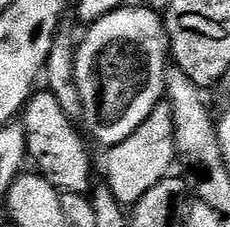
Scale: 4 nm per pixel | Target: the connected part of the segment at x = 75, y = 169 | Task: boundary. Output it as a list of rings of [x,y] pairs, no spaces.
[[[37,90],[28,100],[28,106],[22,112],[22,126],[28,146],[27,158],[36,162],[35,170],[46,181],[50,181],[50,185],[54,185],[61,193],[73,191],[82,195],[93,190],[92,155],[84,144],[85,136],[82,131],[80,136],[80,131],[76,128],[79,126],[68,118],[51,91]]]

